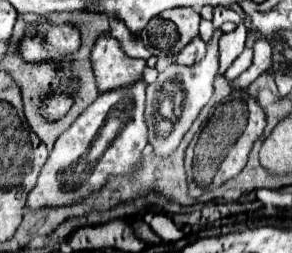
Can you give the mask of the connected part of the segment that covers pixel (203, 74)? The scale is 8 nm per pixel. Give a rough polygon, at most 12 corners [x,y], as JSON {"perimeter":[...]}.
{"perimeter":[[218,39],[192,69],[172,65],[146,89],[148,143],[176,151],[214,91]]}

